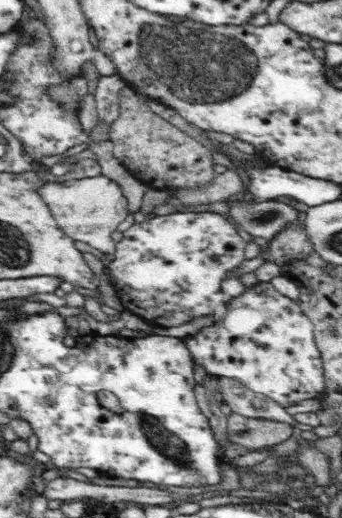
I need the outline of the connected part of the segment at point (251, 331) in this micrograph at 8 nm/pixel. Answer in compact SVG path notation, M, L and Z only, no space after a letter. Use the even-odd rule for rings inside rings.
M258 282L239 297L228 298L213 325L184 338L195 363L212 376L238 380L252 391L267 395L282 407L298 405L304 399L324 398L324 365L316 347L314 326L299 303L274 289L270 282Z

